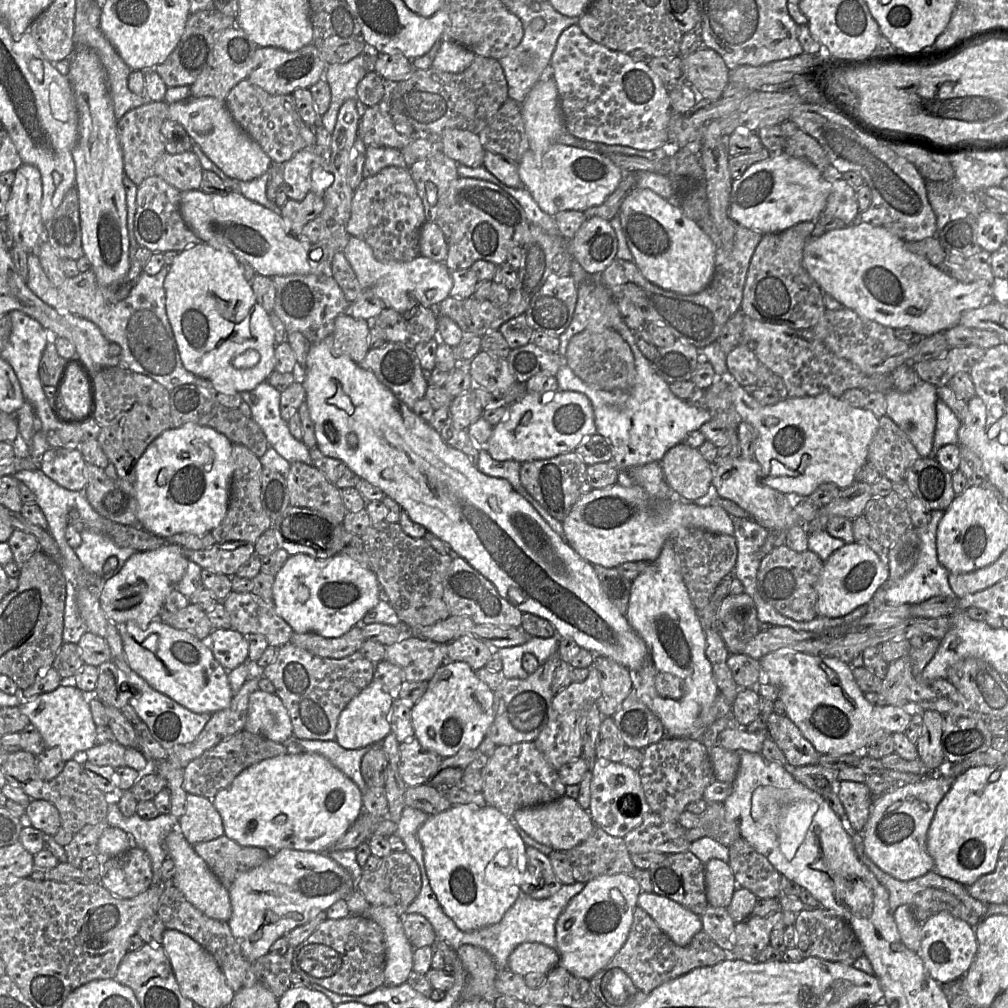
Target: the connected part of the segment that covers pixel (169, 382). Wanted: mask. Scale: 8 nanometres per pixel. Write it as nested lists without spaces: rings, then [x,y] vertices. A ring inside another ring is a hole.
[[[29,253],[27,258],[28,277],[26,285],[40,300],[56,309],[59,313],[70,313],[87,319],[96,324],[105,338],[111,343],[120,346],[118,366],[133,372],[146,375],[162,385],[168,391],[183,384],[194,384],[197,376],[187,371],[181,361],[177,344],[169,323],[165,307],[164,280],[171,265],[165,265],[155,275],[141,274],[137,284],[131,289],[124,299],[116,299],[115,290],[112,287],[102,287],[96,280],[92,269],[78,275],[67,278],[60,286],[53,285],[46,276],[37,253]]]

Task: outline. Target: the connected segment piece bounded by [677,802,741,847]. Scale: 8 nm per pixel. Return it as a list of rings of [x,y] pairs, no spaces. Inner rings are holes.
[[[721,802],[709,803],[707,809],[700,814],[684,811],[677,823],[686,830],[701,828],[707,831],[707,836],[727,847],[741,838],[738,825],[726,820],[724,806]]]

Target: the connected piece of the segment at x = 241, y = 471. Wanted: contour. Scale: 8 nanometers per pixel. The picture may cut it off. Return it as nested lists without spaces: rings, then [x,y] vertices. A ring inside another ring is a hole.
[[[232,444],[234,471],[230,483],[228,510],[223,521],[210,534],[216,543],[245,541],[254,544],[269,528],[273,521],[263,509],[261,503],[261,472],[263,466],[259,457],[241,444]]]

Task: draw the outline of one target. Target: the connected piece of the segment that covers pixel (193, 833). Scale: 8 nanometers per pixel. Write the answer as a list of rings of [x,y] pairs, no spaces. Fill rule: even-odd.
[[[187,794],[186,811],[179,820],[180,831],[193,846],[217,839],[225,833],[220,813],[212,800],[203,796]]]

